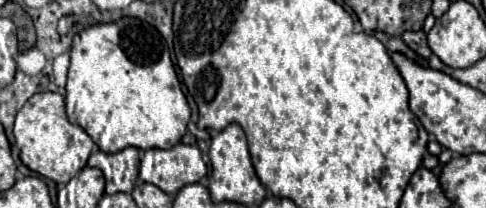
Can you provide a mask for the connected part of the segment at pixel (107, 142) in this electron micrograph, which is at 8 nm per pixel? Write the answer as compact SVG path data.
M120 18L110 24L88 26L80 34L76 34L70 48L66 114L72 124L82 126L90 134L90 138L102 152L120 152L128 146L140 150L164 150L178 144L190 120L190 106L170 60L170 50L160 32L138 18Z

